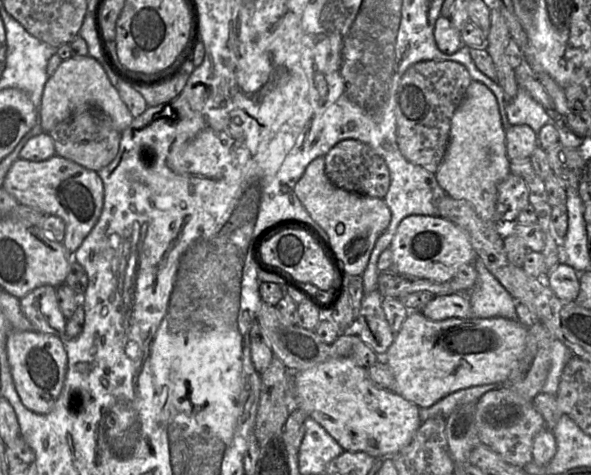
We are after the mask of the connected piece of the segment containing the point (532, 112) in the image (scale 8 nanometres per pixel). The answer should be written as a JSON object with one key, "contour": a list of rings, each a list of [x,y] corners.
{"contour":[[[519,88],[515,97],[506,104],[509,125],[528,125],[536,134],[550,122],[546,110],[524,89]]]}

